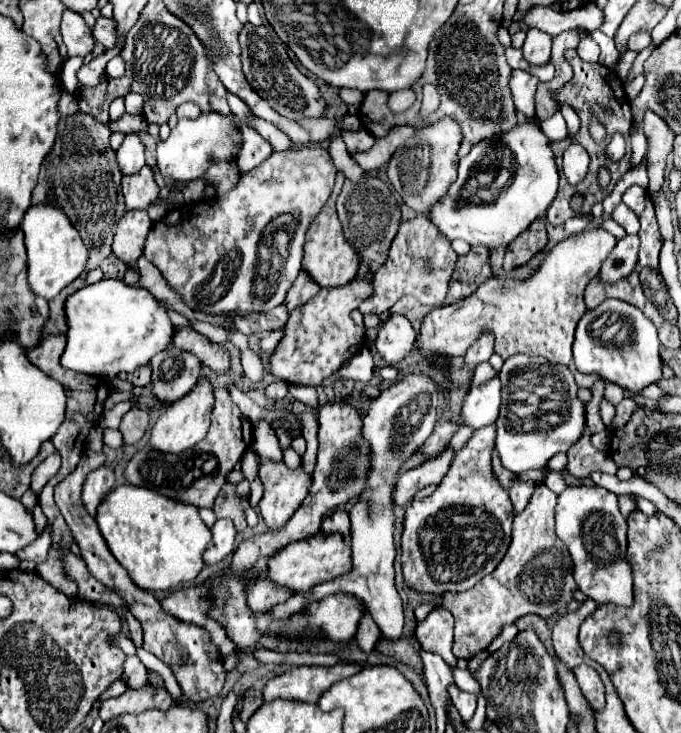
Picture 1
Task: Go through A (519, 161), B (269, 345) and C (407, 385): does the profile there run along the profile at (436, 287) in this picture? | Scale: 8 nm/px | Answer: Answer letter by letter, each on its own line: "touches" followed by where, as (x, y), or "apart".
A: touches (438, 230)
B: apart
C: apart

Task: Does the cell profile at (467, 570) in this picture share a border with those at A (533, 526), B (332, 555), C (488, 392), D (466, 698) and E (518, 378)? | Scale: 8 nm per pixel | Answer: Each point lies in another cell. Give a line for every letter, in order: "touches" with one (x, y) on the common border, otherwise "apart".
A: touches (493, 569)
B: apart
C: touches (484, 426)
D: apart
E: touches (495, 435)

